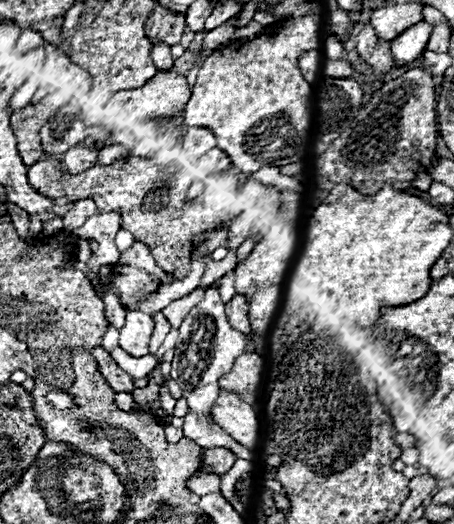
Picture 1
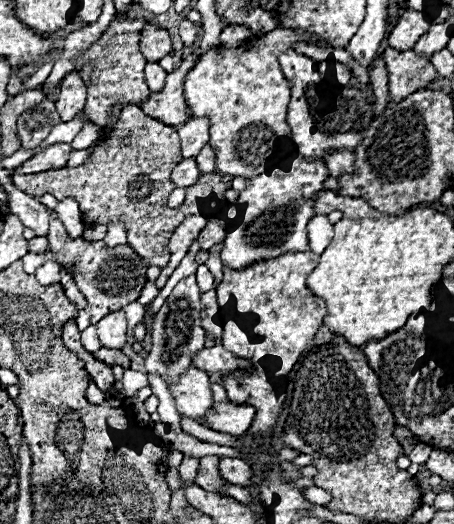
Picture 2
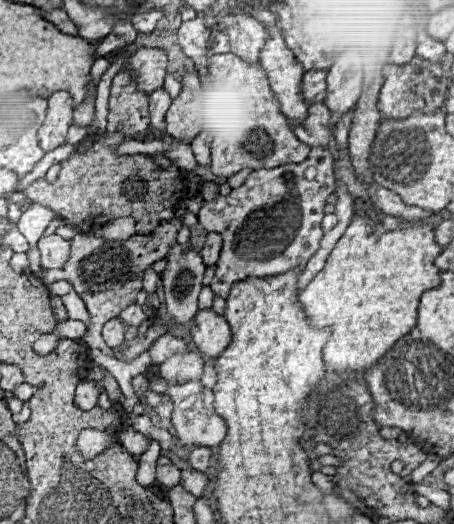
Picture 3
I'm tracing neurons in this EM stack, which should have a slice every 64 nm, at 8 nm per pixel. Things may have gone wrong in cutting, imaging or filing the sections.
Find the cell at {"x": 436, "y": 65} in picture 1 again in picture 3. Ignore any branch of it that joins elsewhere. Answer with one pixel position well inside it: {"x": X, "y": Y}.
{"x": 430, "y": 50}

